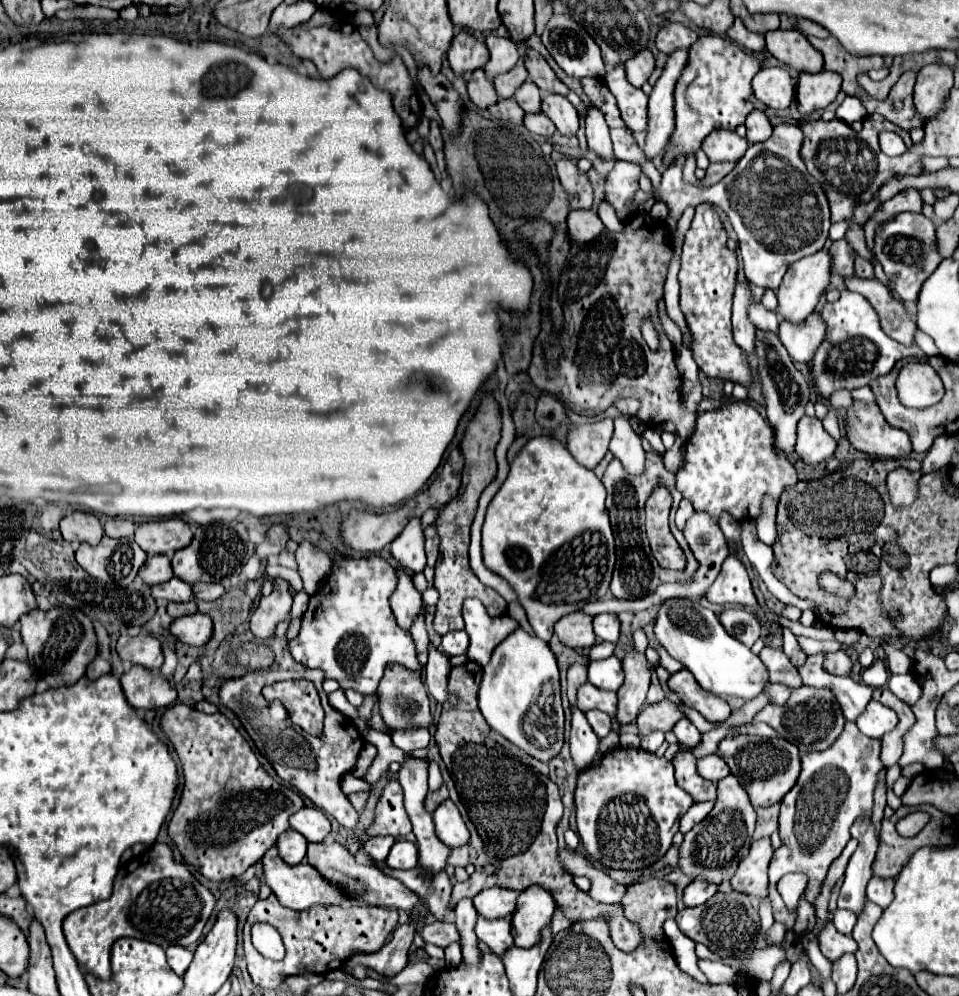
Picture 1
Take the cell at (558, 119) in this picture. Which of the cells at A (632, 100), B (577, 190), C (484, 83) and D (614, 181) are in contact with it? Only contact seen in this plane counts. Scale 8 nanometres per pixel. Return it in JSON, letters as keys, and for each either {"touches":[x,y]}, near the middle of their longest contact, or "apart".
{"A":"apart","B":"apart","C":"apart","D":"apart"}

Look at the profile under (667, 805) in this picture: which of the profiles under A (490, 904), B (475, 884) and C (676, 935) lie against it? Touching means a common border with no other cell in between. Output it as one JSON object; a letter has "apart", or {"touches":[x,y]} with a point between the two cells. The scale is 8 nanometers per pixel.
{"A":"apart","B":"apart","C":"apart"}

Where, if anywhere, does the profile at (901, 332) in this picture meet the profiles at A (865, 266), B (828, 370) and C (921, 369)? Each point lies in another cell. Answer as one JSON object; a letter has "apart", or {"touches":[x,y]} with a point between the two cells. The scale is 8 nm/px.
{"A":{"touches":[864,278]},"B":{"touches":[879,319]},"C":"apart"}

